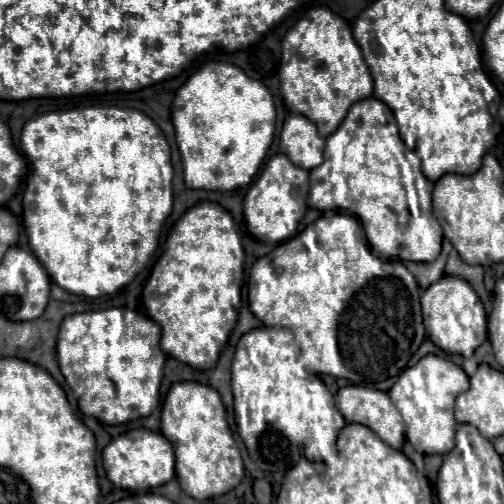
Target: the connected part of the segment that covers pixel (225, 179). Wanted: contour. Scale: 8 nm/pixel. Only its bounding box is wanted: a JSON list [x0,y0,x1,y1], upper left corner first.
[172,61,276,191]

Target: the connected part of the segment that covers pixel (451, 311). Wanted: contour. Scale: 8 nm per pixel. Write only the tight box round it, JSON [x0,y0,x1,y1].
[420,275,486,357]

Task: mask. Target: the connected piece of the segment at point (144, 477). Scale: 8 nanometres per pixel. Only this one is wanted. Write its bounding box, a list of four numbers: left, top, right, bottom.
[102,427,174,491]

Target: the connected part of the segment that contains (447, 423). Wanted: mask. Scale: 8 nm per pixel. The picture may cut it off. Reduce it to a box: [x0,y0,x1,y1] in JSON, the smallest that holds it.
[388,355,468,453]

